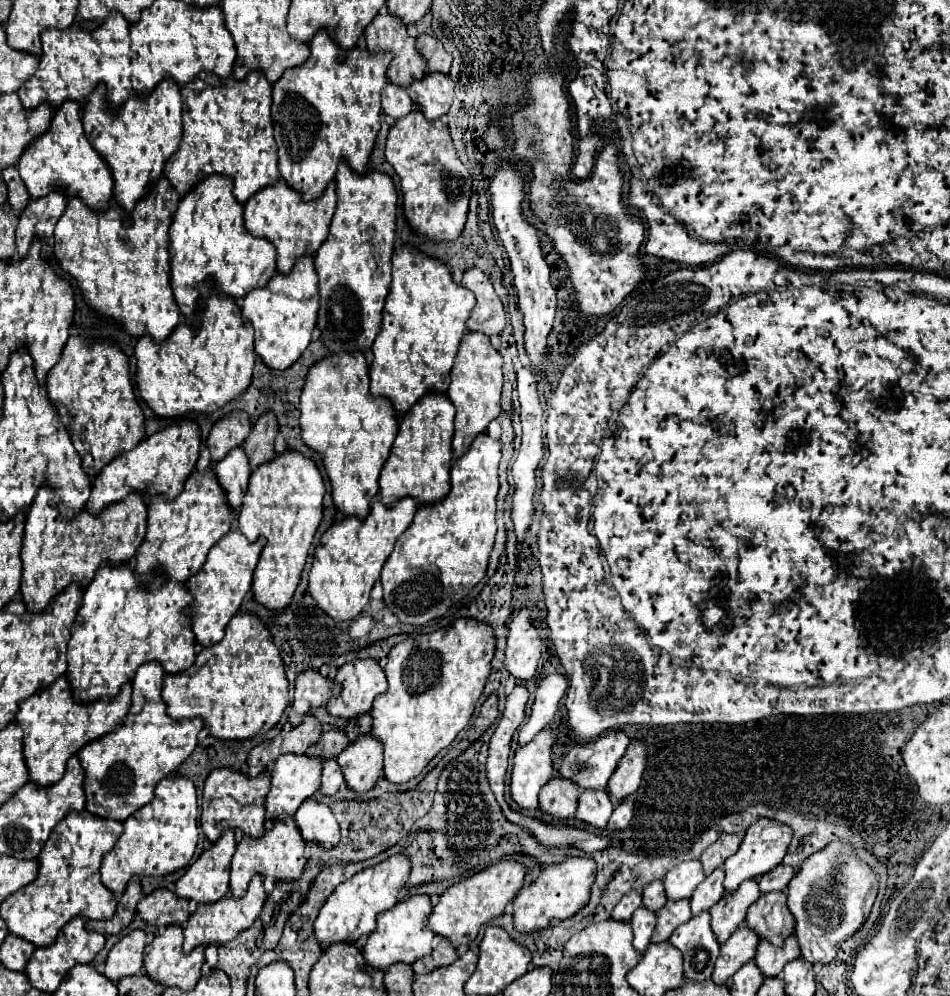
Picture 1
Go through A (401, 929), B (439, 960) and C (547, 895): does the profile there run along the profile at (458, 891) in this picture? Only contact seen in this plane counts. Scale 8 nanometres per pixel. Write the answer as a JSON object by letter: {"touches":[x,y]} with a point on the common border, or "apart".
{"A":{"touches":[427,923]},"B":{"touches":[451,945]},"C":{"touches":[518,893]}}

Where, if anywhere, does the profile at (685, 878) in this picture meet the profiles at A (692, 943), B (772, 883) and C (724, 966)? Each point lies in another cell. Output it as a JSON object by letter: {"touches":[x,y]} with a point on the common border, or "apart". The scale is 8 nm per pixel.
{"A":"apart","B":"apart","C":"apart"}

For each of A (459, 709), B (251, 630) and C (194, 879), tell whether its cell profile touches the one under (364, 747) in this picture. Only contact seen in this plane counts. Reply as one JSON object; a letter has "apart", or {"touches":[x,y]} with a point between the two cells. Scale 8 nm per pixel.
{"A":{"touches":[382,750]},"B":"apart","C":"apart"}

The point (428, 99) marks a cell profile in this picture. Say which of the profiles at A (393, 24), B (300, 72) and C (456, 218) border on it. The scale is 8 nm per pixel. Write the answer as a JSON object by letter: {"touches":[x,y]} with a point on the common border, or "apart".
{"A":{"touches":[416,79]},"B":"apart","C":{"touches":[424,117]}}

